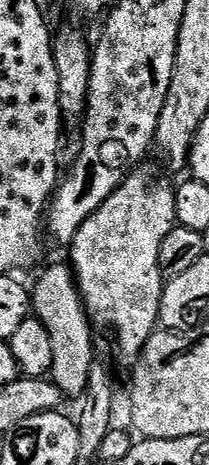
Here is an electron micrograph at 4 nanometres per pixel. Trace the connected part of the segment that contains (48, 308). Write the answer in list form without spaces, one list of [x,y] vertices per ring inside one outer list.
[[[67,264],[56,265],[40,277],[40,282],[30,293],[30,305],[35,316],[50,331],[50,343],[54,347],[54,359],[50,380],[57,385],[65,398],[76,397],[88,388],[88,376],[94,364],[92,358],[93,328],[84,311],[84,302],[80,300],[80,291],[76,288],[75,276]]]

